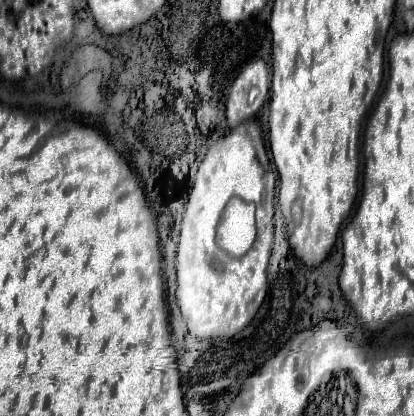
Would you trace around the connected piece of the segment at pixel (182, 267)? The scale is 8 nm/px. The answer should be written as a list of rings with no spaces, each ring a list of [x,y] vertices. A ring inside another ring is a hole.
[[[252,119],[240,123],[240,127],[220,137],[200,163],[188,195],[176,251],[176,295],[182,317],[186,319],[192,335],[200,339],[232,337],[252,321],[262,305],[268,291],[266,267],[274,239],[274,183],[276,177],[268,163],[262,129]],[[232,197],[240,197],[246,203],[256,203],[258,207],[256,243],[242,259],[228,259],[222,251],[218,251],[214,241],[220,215]]]

